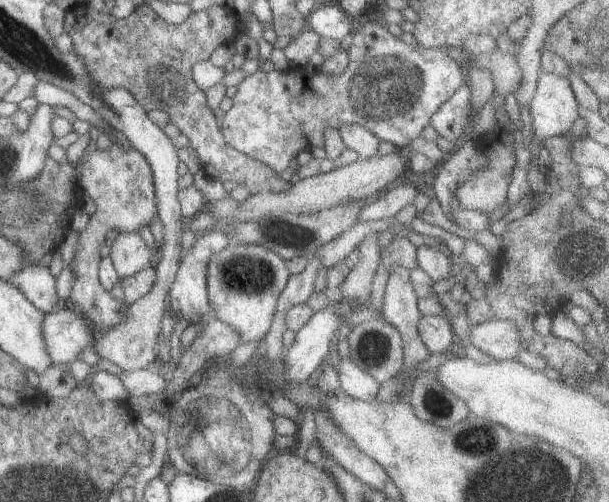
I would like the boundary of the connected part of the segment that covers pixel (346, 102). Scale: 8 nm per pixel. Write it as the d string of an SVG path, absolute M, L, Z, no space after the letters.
M368 16L366 18L360 18L356 20L354 24L354 31L352 32L352 39L347 53L347 64L344 71L339 76L332 76L330 74L322 73L320 70L309 70L308 66L296 67L288 69L286 71L278 72L276 70L263 72L260 69L254 73L242 78L237 85L237 90L234 93L232 99L232 106L229 110L224 112L222 120L219 124L219 130L222 134L223 140L227 146L234 148L236 151L265 163L270 169L273 169L276 173L288 167L290 159L297 155L297 153L310 151L312 147L321 147L323 145L323 131L326 128L338 129L341 125L346 124L358 124L364 126L372 135L375 135L379 140L389 141L396 147L396 149L404 150L407 143L419 135L420 131L424 129L424 126L429 122L430 116L460 87L466 84L462 75L462 70L454 62L452 56L446 54L446 50L442 48L423 48L420 46L412 46L402 42L399 38L392 36L386 25L382 23L380 19Z

